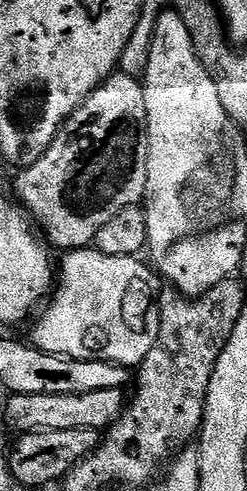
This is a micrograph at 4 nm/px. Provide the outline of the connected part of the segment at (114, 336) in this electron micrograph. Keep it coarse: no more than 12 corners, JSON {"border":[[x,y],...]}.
{"border":[[68,251],[30,342],[138,368],[159,332],[142,258]]}

